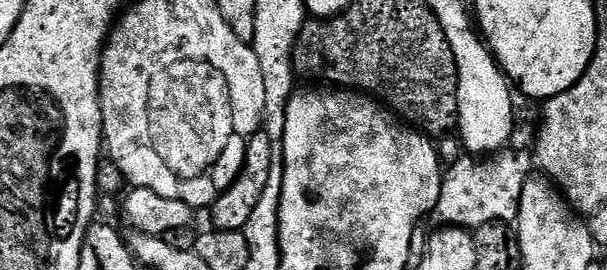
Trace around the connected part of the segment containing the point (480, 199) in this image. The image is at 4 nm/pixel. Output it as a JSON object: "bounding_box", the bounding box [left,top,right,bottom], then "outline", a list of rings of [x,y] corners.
{"bounding_box":[436,152,528,229],"outline":[[[508,152],[494,153],[478,162],[464,155],[451,167],[436,199],[436,215],[443,222],[441,224],[473,229],[494,222],[512,223],[517,220],[519,197],[528,172],[523,163]]]}

